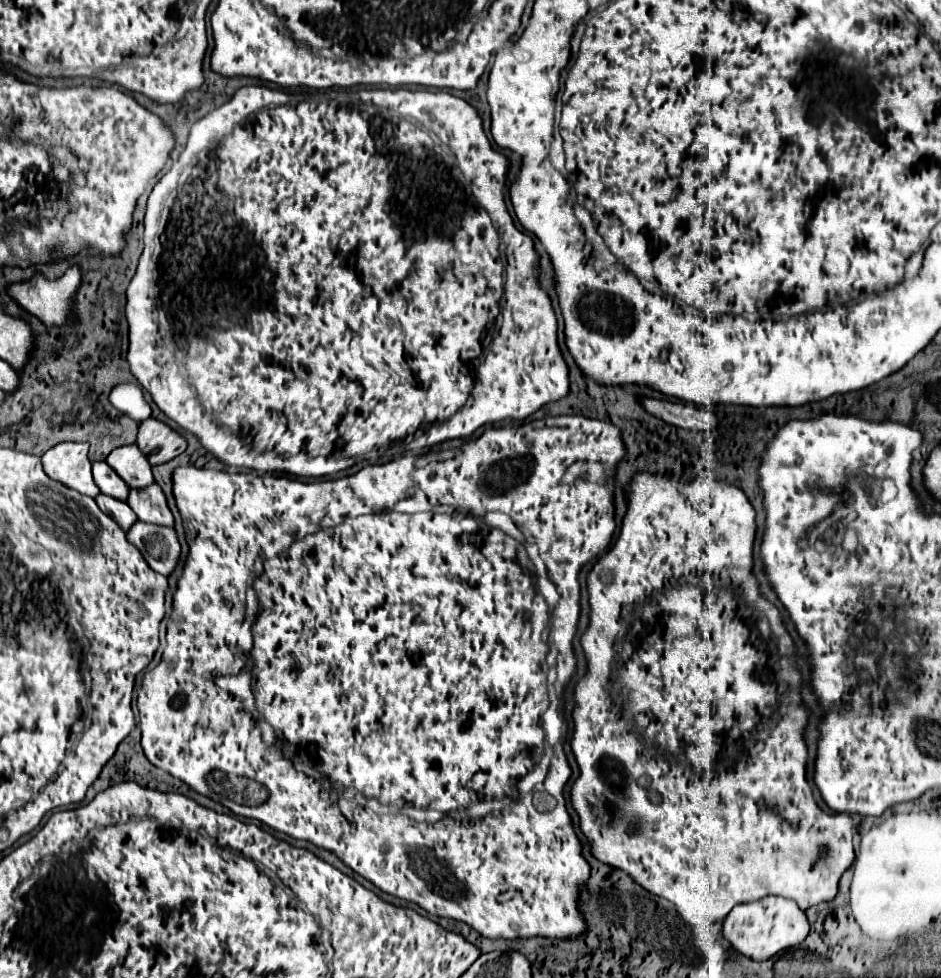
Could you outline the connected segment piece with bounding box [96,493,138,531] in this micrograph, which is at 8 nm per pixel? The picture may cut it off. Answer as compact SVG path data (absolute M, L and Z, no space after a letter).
M100 493L100 495L96 495L96 503L98 503L100 511L106 513L108 517L112 517L124 531L128 531L138 521L136 513L128 507L126 501L120 501L120 499L114 499L114 497Z

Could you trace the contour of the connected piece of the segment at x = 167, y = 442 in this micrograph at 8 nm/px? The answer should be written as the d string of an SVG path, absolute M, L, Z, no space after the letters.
M150 417L140 423L136 445L152 465L160 465L184 453L188 443L180 433L176 433L162 421Z

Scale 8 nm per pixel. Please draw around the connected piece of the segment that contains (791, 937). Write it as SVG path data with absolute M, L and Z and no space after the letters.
M772 895L764 897L756 903L736 905L724 919L724 927L722 927L722 933L730 941L730 945L738 953L742 953L754 961L766 961L772 955L776 955L778 951L802 943L806 939L808 931L810 931L810 925L808 925L804 911L798 909L798 905L794 901L784 899L784 897L772 897Z

